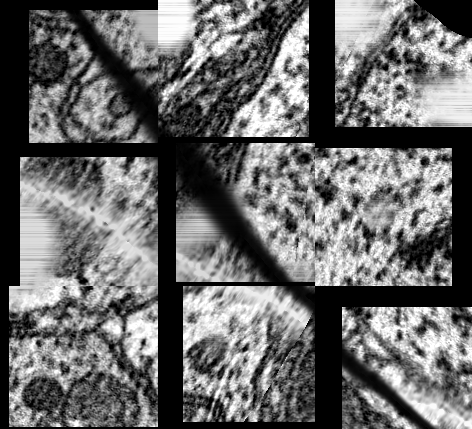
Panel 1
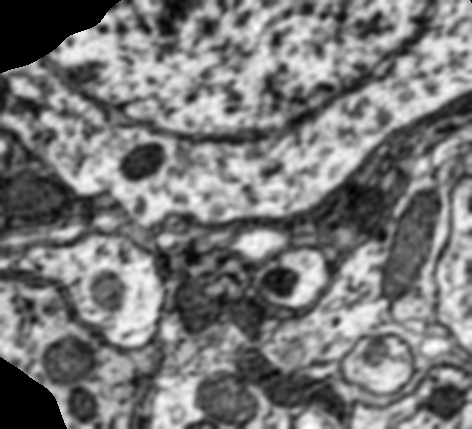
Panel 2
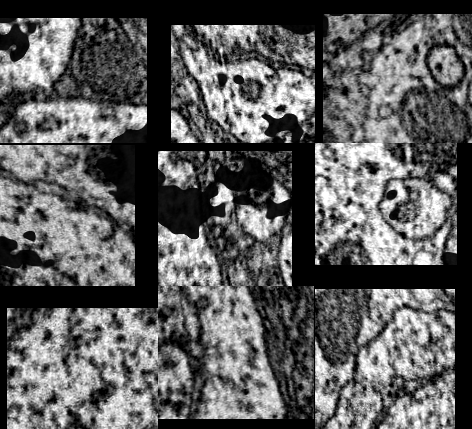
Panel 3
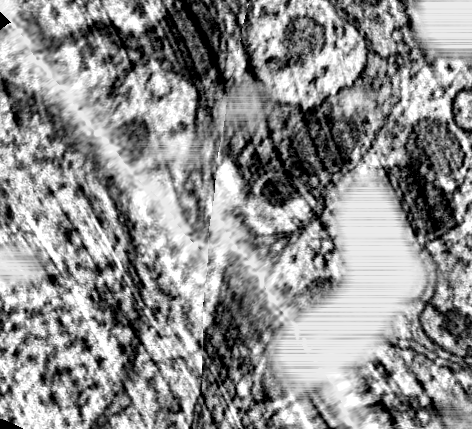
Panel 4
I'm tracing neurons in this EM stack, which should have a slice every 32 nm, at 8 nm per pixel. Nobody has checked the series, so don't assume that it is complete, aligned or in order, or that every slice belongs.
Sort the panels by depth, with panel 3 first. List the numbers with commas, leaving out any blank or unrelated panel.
3, 1, 2, 4

